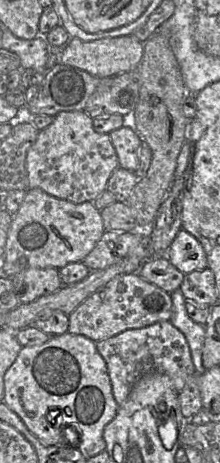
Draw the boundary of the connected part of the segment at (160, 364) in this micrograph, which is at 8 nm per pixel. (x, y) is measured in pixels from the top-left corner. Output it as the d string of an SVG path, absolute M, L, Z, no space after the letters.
M171 321L126 330L96 345L107 364L113 395L119 407L125 403L137 381L148 372L158 371L169 376L178 393L197 374L187 338Z

